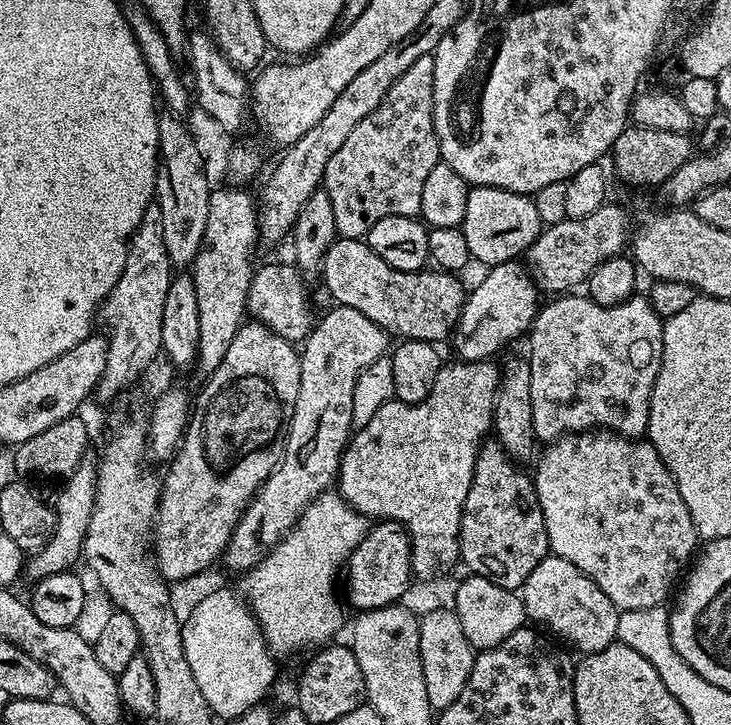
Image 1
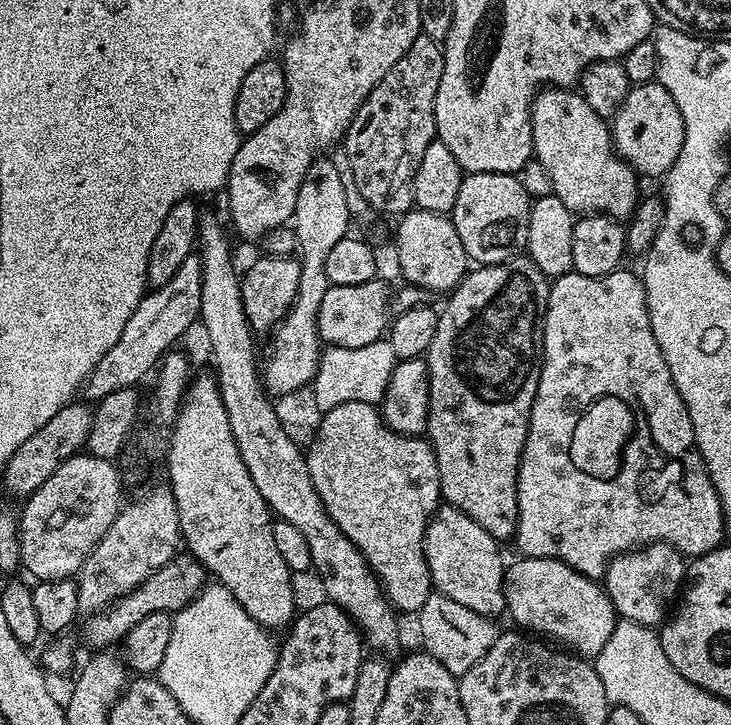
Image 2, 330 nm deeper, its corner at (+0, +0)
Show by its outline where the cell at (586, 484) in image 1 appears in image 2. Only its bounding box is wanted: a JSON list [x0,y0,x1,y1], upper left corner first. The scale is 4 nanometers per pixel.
[602,544,686,626]

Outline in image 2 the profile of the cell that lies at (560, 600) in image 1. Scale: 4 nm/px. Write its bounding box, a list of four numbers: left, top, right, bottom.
[504,556,618,659]

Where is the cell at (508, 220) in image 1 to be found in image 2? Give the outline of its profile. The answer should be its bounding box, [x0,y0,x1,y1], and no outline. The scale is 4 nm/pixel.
[450,172,533,265]

